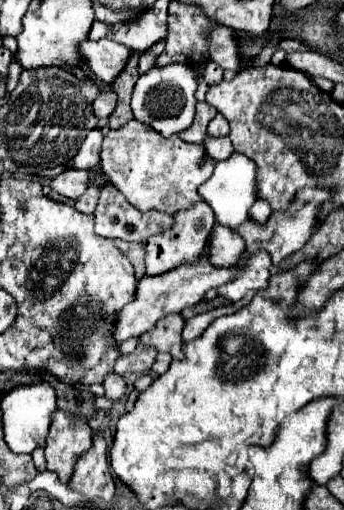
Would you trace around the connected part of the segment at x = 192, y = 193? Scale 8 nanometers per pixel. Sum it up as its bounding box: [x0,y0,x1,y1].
[101,118,215,214]

